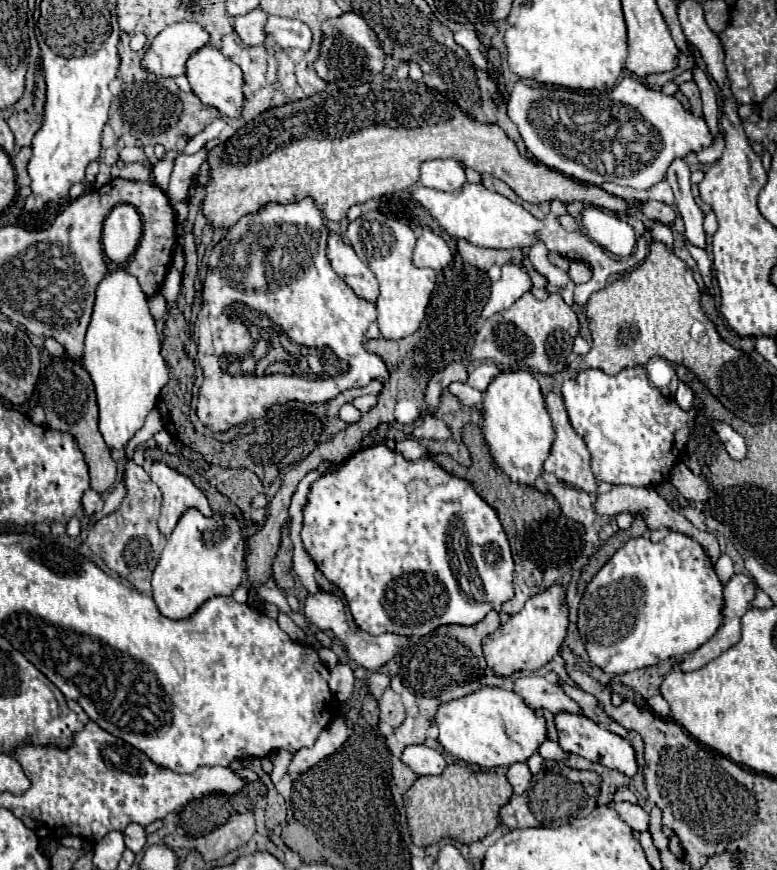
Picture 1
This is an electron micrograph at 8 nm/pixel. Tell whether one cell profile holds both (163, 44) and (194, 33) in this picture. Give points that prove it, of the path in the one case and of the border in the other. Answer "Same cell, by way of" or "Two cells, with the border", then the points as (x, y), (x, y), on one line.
Same cell, by way of (178, 37)

